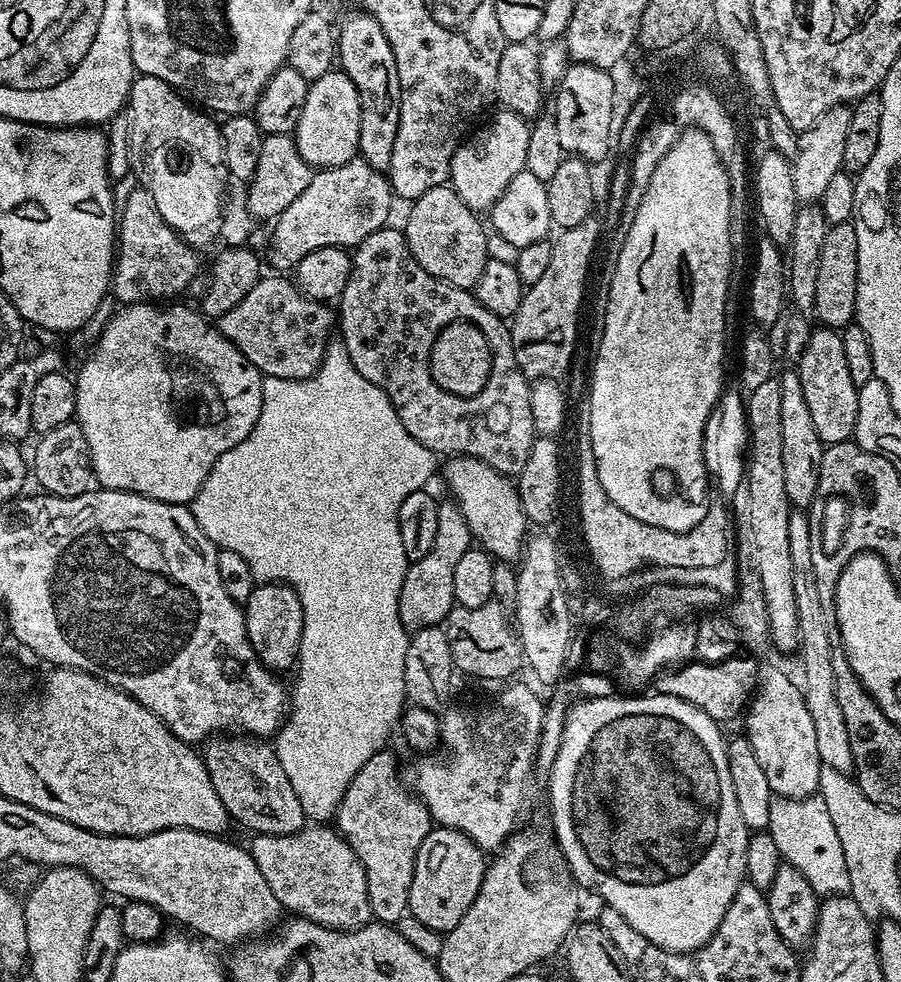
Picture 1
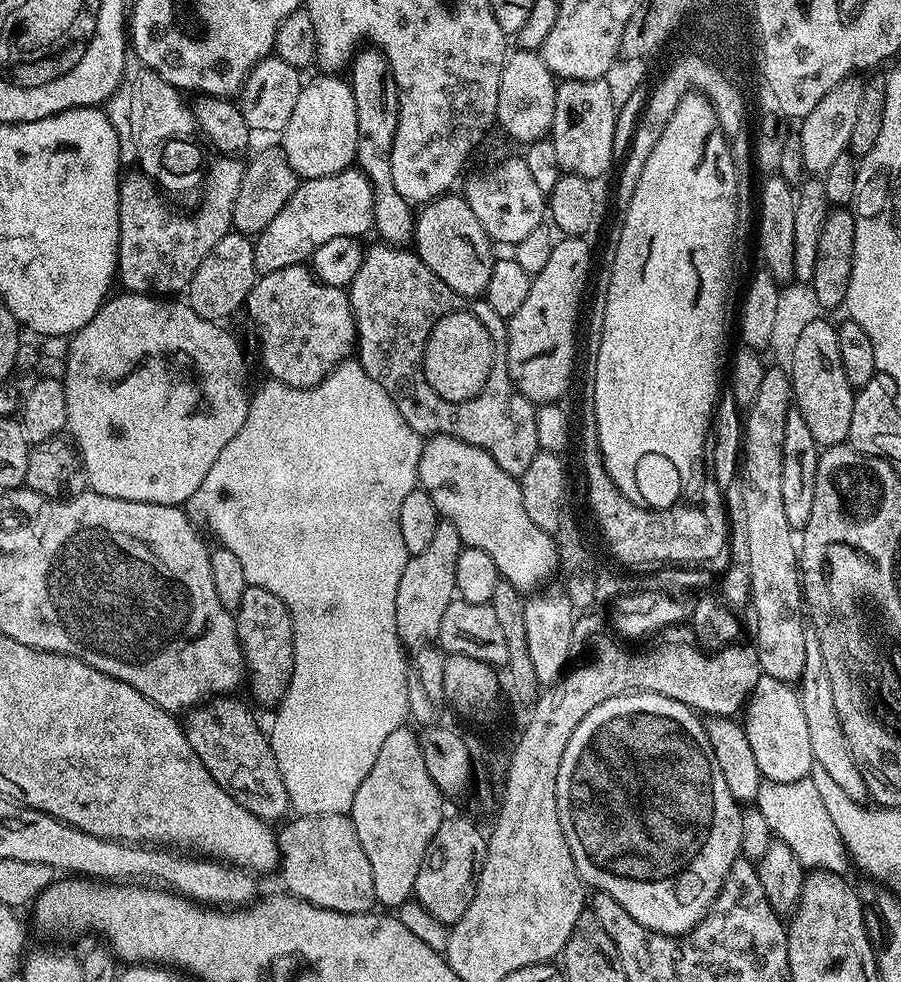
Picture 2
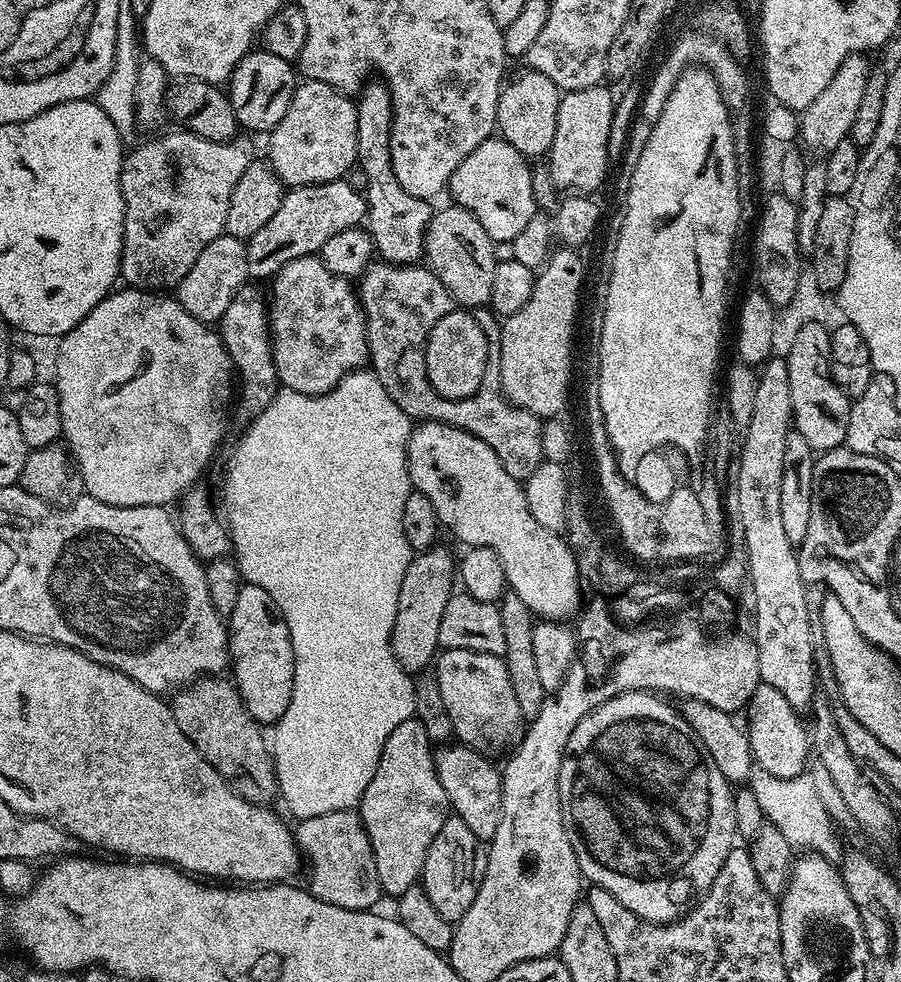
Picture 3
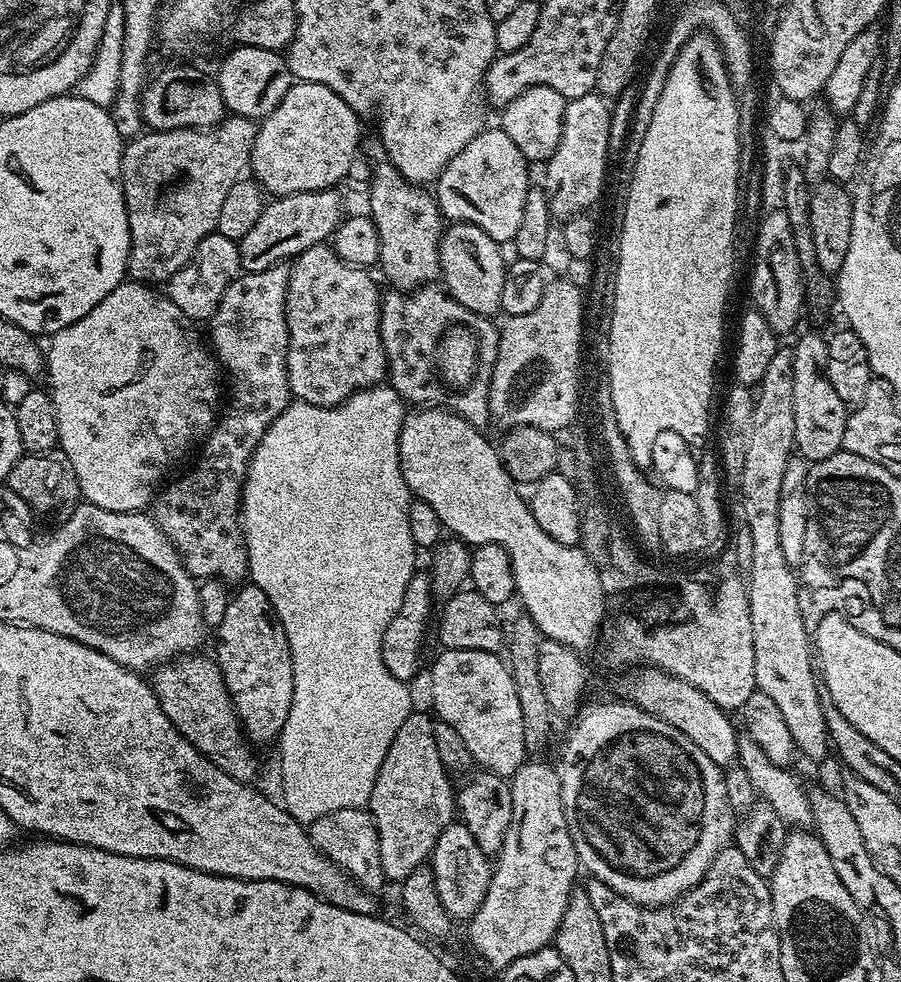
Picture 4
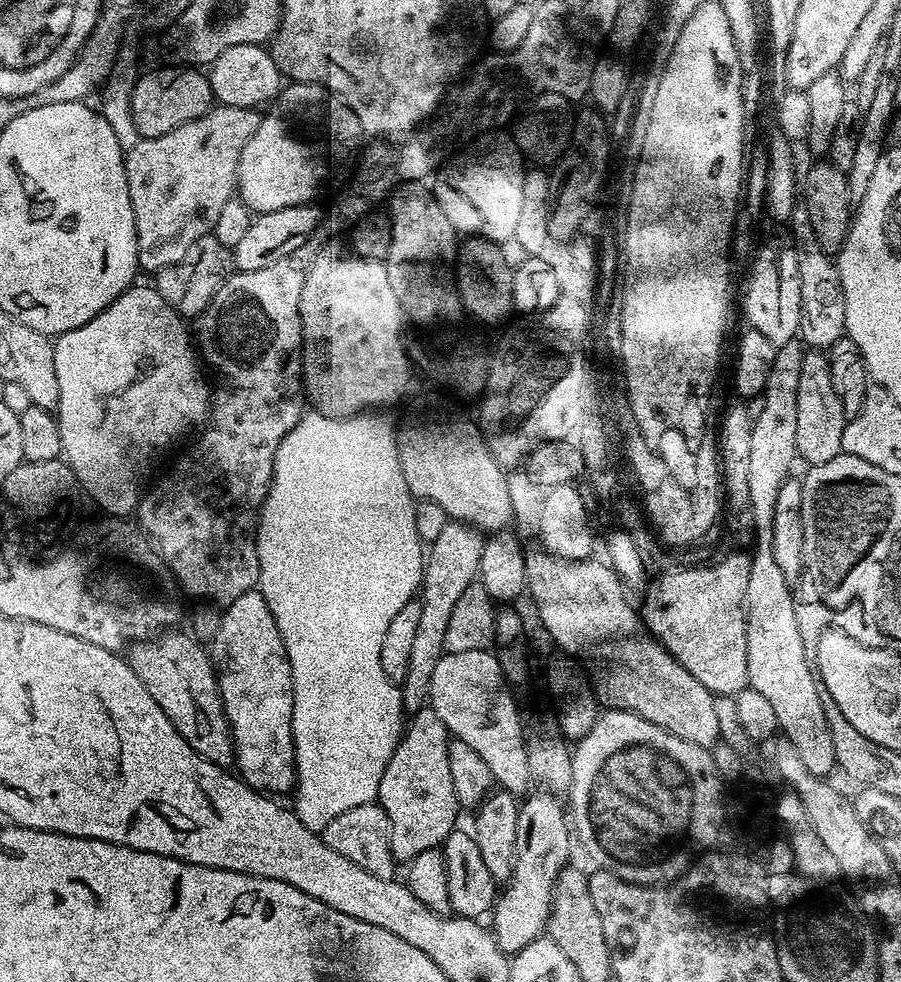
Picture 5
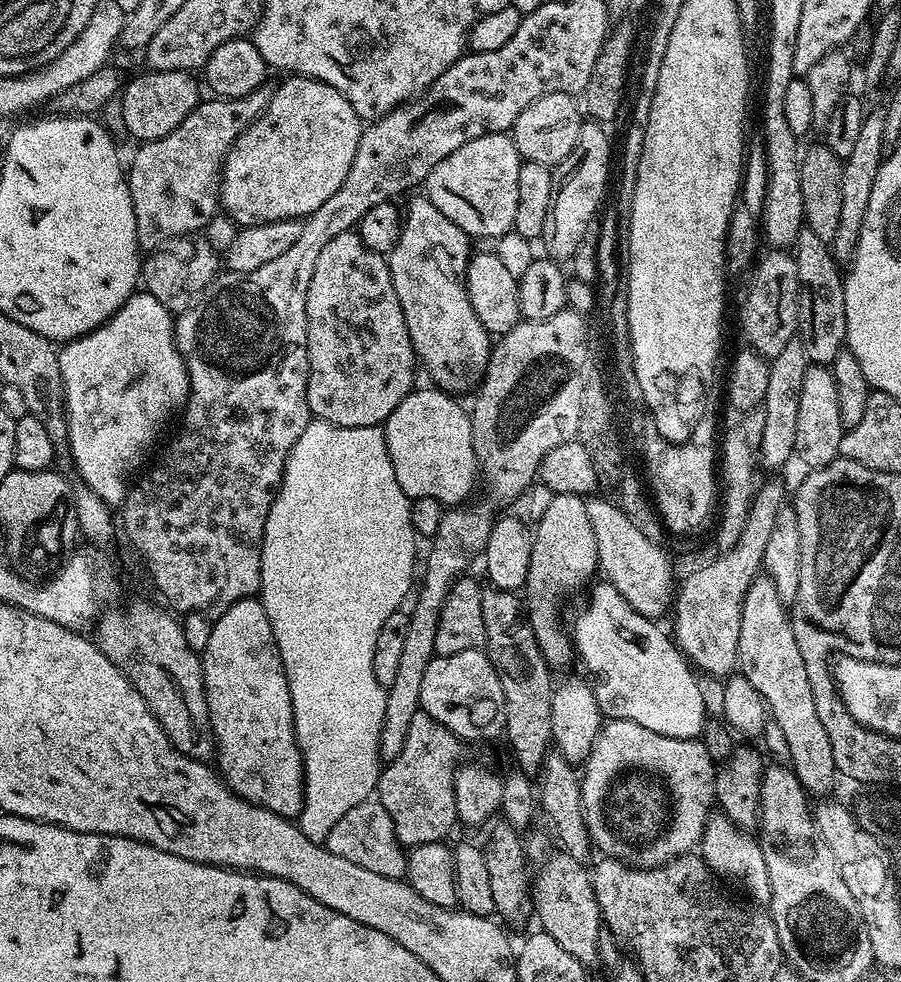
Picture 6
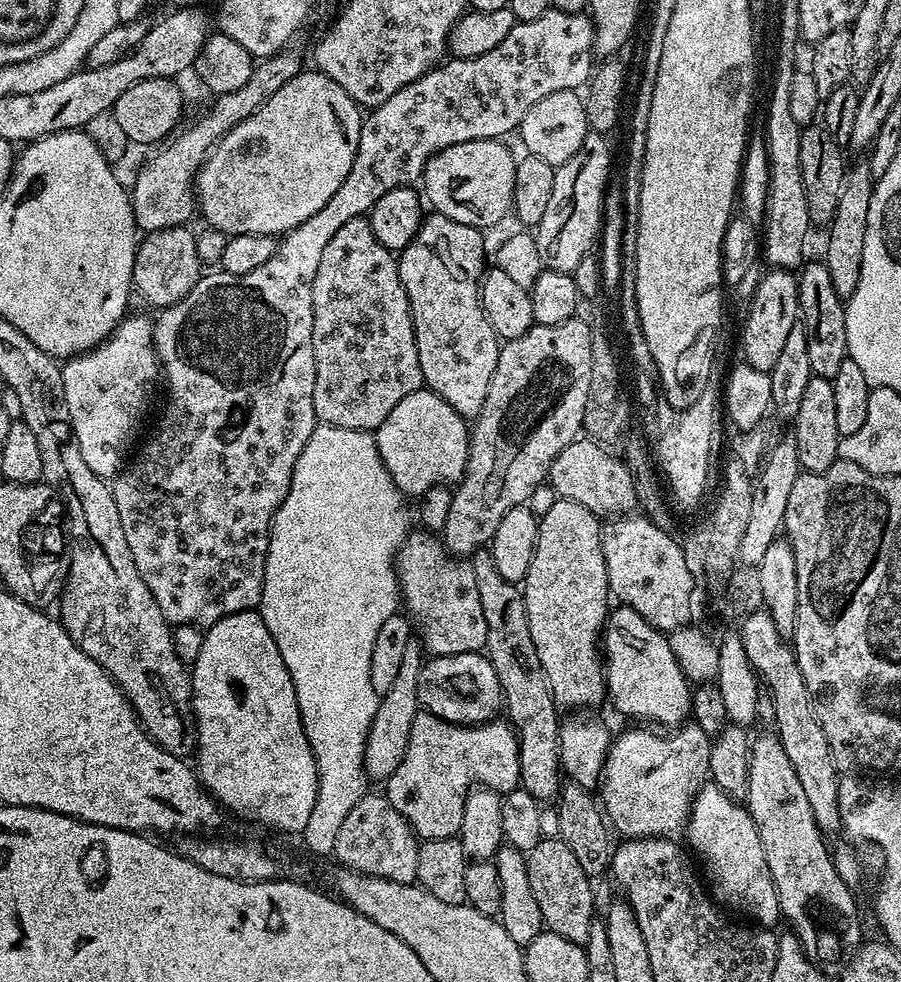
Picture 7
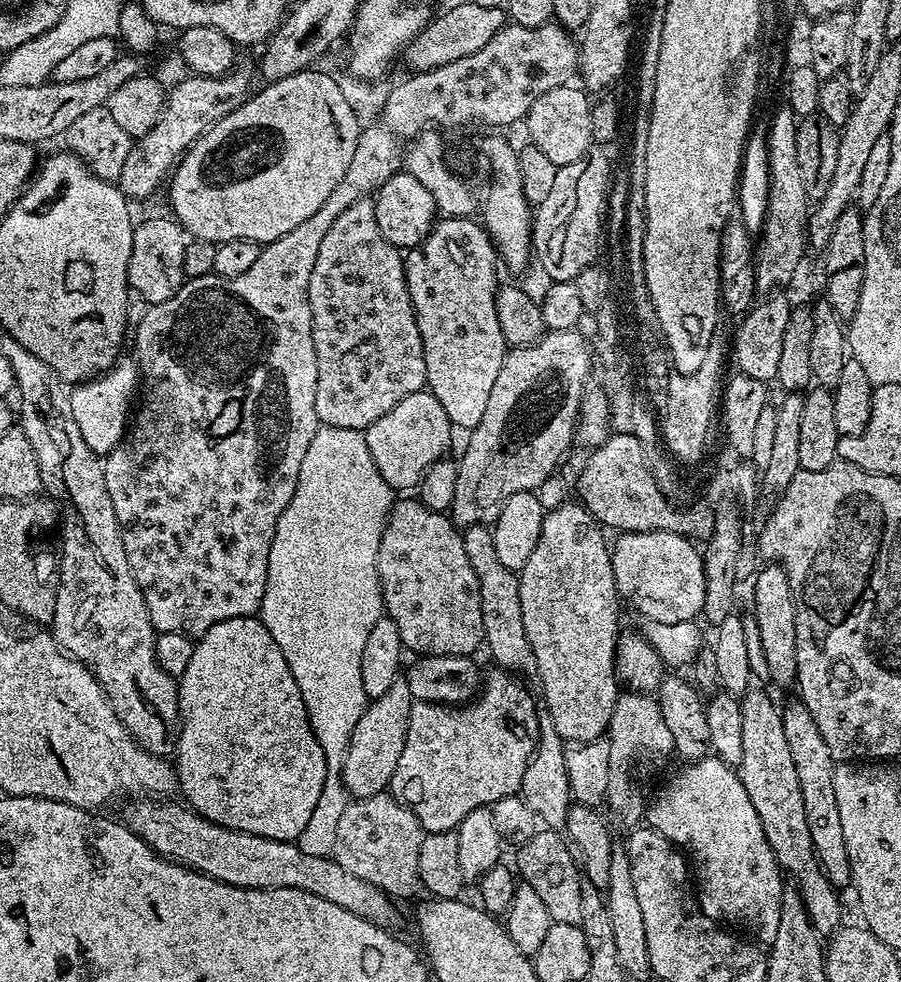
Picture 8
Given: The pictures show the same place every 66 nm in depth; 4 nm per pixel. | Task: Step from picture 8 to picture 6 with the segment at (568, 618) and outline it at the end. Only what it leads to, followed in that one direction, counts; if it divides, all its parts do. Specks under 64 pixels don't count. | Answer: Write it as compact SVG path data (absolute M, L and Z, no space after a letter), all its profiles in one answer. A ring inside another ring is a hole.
M570 494L553 495L546 514L535 521L530 554L530 570L526 593L526 615L532 623L538 646L544 660L553 669L559 670L574 660L574 645L571 635L560 629L560 603L564 596L576 592L584 583L587 585L600 568L598 543L595 541L594 528L584 505L585 497Z

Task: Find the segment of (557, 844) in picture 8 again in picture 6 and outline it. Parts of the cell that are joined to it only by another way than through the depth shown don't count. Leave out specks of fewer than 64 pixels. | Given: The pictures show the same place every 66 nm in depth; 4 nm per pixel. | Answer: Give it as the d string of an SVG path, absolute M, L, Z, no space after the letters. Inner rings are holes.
M556 850L539 865L540 873L534 876L534 916L540 919L539 927L562 950L570 950L578 962L585 966L600 956L600 928L602 932L602 917L596 901L596 886L591 871L584 869L585 865L573 858L569 852Z

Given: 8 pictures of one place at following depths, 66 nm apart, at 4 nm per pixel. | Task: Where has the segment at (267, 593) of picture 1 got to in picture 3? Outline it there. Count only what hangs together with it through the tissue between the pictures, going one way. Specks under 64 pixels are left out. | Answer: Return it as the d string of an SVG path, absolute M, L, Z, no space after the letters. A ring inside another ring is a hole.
M241 583L234 610L226 618L231 679L257 724L275 725L286 714L294 690L294 646L284 616L262 586Z

